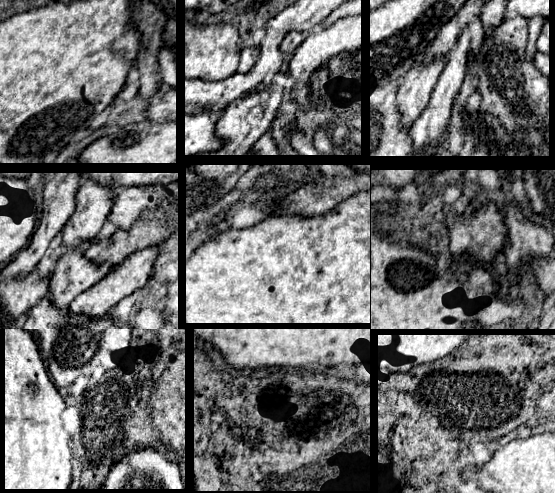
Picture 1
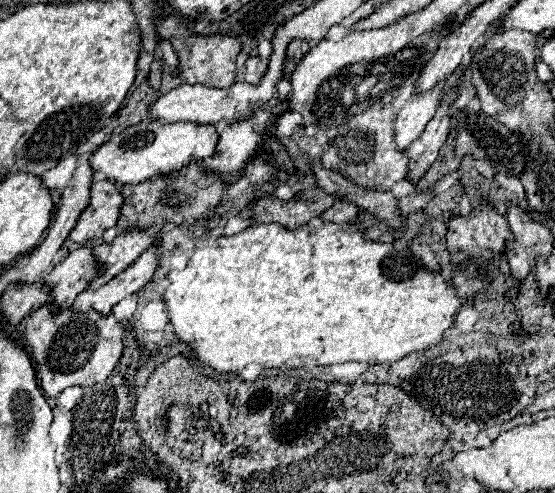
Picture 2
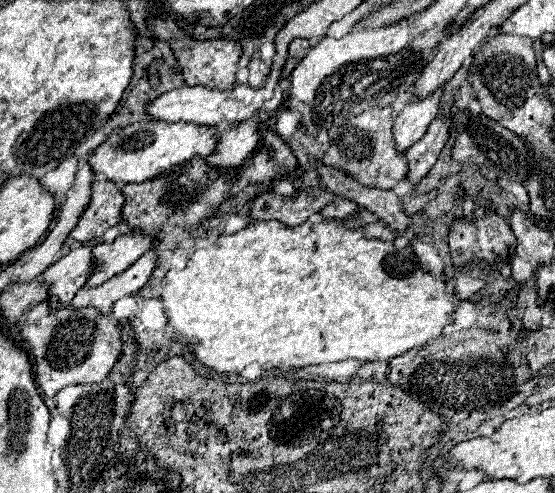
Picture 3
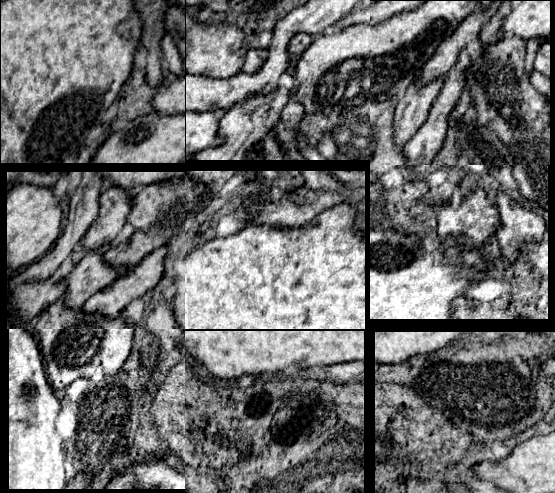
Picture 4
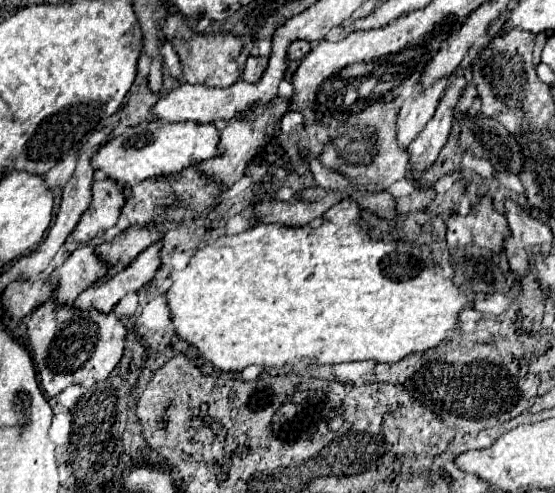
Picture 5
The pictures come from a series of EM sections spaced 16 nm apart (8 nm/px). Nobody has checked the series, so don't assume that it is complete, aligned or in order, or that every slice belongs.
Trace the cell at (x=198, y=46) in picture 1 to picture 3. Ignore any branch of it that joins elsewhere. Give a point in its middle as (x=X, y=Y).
(x=213, y=63)

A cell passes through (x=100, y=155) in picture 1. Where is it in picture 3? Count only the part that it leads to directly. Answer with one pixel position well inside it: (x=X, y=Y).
(x=132, y=156)

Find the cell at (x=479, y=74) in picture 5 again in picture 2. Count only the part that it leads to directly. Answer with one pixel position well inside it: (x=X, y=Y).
(x=504, y=72)

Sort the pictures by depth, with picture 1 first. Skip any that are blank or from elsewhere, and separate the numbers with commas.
1, 4, 5, 2, 3

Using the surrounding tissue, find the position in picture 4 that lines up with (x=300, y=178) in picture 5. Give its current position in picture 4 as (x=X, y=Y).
(x=292, y=179)

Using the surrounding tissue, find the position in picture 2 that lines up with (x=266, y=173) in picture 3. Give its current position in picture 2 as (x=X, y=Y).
(x=265, y=176)

